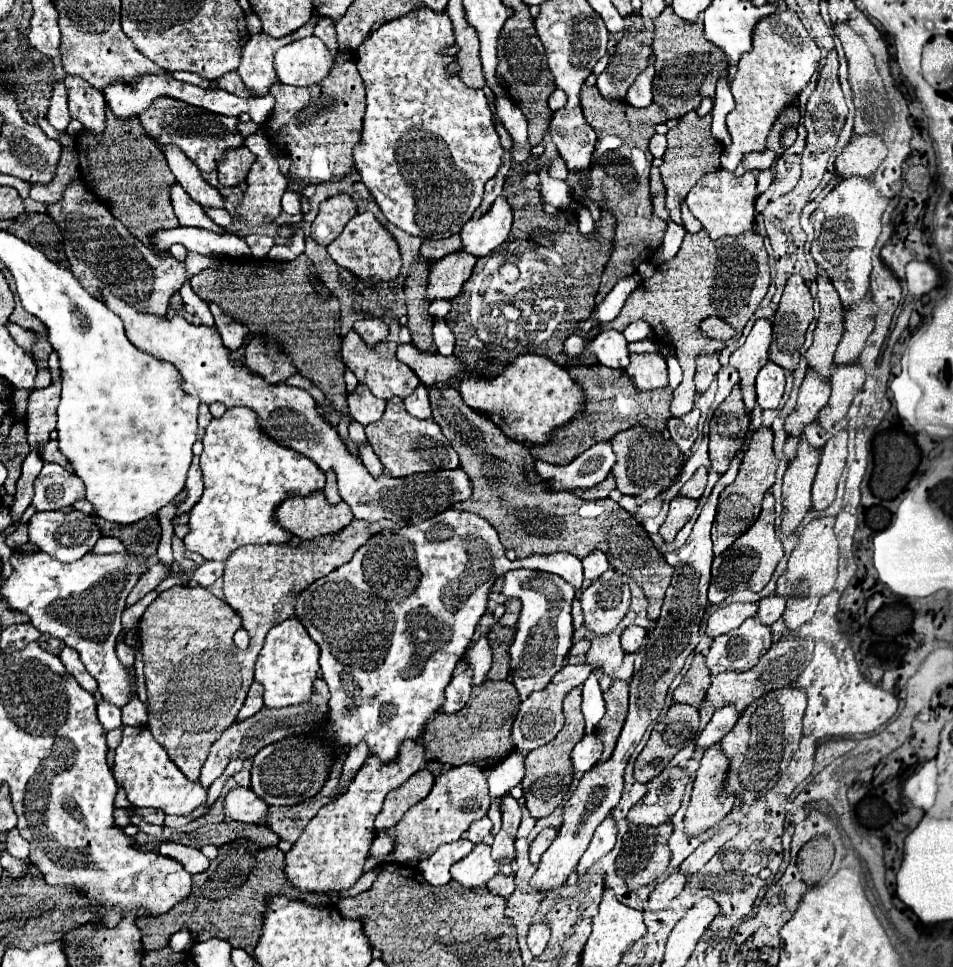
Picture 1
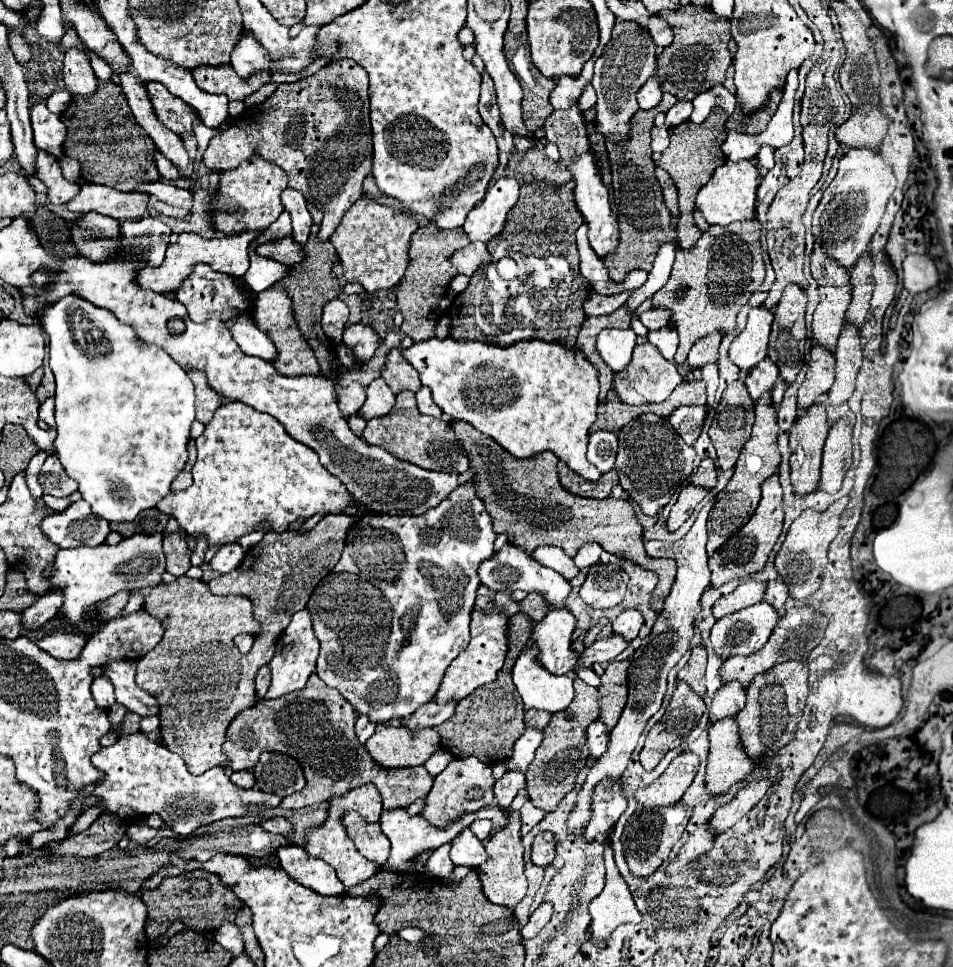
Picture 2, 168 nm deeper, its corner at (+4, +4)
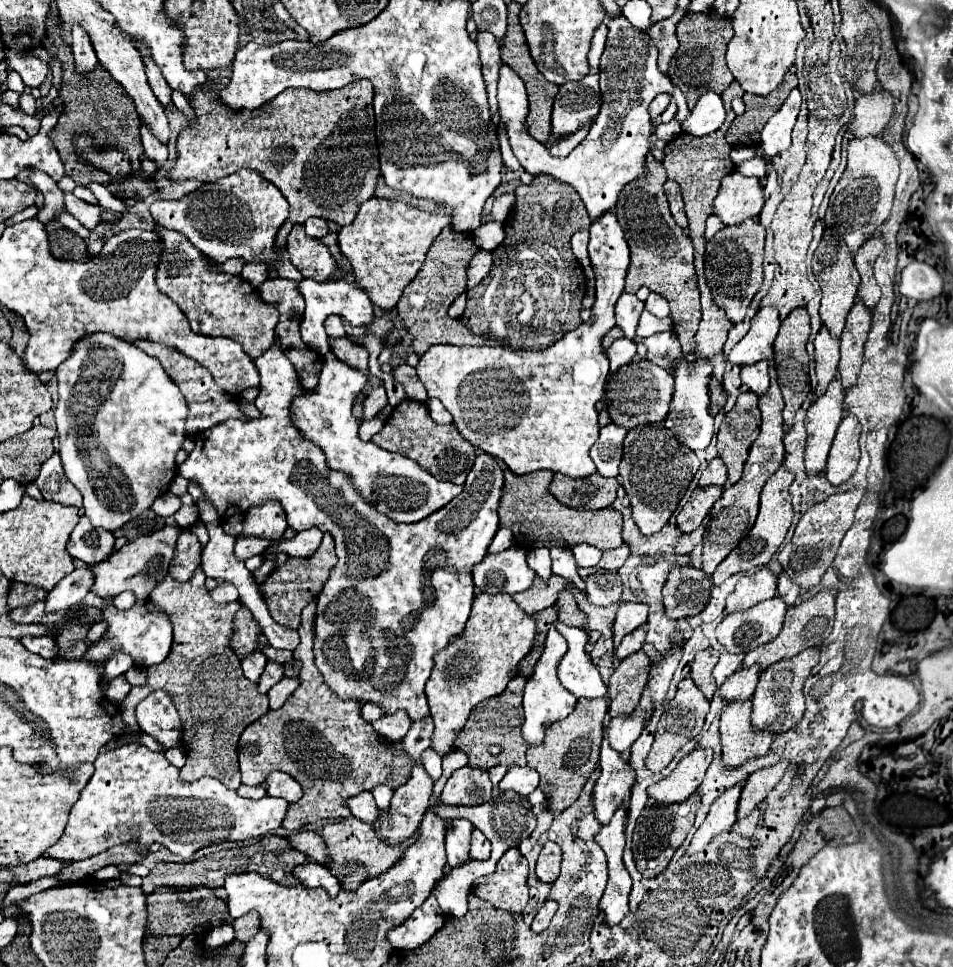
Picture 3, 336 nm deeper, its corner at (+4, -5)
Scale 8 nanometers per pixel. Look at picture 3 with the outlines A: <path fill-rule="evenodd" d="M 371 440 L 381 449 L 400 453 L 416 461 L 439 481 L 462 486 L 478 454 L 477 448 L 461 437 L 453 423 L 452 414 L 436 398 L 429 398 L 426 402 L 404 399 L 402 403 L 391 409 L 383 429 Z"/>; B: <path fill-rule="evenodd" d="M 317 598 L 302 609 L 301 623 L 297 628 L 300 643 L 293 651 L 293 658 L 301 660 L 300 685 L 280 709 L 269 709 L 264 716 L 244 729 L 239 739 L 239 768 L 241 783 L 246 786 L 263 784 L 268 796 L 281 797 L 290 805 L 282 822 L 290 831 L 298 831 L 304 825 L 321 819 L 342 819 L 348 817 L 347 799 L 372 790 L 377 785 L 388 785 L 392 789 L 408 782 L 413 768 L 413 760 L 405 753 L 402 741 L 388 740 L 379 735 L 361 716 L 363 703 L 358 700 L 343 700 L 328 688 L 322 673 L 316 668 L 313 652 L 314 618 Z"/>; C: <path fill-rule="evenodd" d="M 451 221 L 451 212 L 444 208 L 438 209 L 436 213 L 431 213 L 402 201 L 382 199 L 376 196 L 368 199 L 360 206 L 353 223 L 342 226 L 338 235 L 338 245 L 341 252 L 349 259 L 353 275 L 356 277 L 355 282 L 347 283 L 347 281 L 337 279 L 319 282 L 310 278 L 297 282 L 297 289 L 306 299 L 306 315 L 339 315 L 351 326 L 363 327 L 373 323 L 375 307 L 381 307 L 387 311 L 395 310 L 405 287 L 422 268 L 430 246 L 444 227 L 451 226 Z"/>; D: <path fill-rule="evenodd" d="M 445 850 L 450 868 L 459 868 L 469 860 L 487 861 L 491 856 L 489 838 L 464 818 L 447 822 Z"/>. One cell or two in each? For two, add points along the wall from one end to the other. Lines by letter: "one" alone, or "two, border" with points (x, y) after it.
A: two, border (425, 402), (429, 414), (439, 423), (452, 422)
B: two, border (263, 783), (274, 770), (287, 772), (299, 784), (303, 792), (296, 802), (290, 804)
C: two, border (354, 282), (362, 287), (375, 306)
D: two, border (475, 828), (470, 833), (469, 859)

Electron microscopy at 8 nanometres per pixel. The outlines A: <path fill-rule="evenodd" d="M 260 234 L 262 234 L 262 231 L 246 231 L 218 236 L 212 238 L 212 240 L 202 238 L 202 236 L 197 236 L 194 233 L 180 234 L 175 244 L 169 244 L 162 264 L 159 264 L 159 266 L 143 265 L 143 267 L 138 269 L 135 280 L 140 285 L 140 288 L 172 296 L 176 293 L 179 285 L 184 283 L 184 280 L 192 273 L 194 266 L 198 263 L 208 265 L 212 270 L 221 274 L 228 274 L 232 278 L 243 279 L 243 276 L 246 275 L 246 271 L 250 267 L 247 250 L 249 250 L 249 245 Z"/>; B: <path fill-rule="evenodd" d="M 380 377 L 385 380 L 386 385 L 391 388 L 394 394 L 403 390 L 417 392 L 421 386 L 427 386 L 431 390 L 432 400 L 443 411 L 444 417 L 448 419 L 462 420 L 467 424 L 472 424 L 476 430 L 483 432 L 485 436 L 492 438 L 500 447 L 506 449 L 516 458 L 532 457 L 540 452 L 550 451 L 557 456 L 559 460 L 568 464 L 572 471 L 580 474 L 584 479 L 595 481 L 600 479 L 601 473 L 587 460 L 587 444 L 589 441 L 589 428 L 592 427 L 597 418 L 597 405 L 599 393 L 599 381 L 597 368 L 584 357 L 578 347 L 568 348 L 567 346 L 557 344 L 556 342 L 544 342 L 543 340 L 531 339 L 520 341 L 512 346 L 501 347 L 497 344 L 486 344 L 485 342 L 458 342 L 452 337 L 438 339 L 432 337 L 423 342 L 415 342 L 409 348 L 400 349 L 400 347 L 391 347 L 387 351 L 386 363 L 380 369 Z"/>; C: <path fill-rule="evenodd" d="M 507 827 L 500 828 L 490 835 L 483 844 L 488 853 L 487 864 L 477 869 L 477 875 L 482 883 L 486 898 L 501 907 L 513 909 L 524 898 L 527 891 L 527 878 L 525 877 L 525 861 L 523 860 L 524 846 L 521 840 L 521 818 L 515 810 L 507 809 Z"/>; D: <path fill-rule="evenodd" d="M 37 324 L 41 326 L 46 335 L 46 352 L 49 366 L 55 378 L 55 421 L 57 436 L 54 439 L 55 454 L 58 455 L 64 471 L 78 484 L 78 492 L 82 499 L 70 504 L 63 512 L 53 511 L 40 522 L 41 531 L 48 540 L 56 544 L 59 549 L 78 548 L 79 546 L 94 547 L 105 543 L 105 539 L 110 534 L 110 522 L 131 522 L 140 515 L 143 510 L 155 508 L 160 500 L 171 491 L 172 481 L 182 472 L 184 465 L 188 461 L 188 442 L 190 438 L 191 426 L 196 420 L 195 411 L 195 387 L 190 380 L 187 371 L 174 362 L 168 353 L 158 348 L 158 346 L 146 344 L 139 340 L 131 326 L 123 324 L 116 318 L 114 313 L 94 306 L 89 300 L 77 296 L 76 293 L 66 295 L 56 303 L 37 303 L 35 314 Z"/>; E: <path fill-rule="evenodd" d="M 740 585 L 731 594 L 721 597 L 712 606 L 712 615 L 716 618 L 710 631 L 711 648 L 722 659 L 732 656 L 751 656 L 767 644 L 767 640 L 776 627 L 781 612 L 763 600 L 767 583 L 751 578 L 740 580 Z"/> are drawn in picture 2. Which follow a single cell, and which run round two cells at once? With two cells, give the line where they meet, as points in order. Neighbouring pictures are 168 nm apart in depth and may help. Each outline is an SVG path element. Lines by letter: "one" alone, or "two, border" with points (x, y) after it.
A: one
B: two, border (401, 349), (401, 355), (414, 368), (421, 385)
C: one
D: two, border (82, 499), (94, 513), (108, 523)
E: two, border (762, 601), (734, 611), (716, 621)

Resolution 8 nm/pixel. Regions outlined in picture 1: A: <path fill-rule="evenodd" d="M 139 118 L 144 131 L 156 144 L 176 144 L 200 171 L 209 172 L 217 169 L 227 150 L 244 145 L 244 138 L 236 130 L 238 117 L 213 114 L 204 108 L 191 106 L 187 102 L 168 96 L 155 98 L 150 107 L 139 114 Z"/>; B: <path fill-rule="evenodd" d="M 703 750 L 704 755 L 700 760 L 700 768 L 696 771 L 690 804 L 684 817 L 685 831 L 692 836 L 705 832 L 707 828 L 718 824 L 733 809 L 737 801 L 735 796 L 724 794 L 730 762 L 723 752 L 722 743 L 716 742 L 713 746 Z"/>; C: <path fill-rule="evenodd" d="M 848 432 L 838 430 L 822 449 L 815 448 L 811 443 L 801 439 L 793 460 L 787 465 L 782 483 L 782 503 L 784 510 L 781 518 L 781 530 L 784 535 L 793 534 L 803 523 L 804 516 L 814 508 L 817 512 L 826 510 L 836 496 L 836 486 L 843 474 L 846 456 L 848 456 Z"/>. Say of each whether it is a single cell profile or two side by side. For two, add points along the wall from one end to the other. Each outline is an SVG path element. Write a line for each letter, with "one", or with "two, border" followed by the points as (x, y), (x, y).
A: one
B: one
C: two, border (821, 449), (819, 463), (811, 486), (812, 507)

